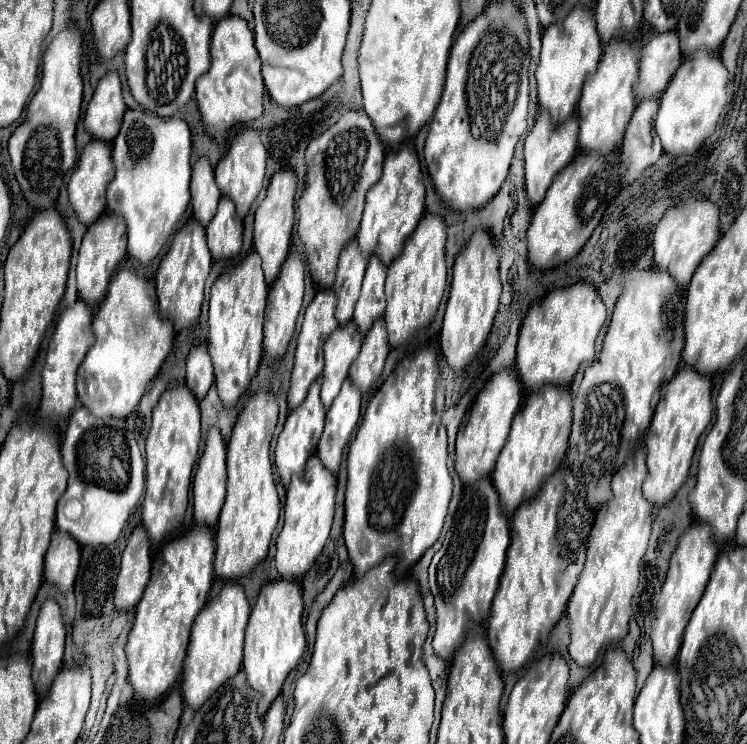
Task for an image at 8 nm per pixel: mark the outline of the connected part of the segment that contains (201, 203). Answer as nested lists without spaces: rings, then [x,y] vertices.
[[[206,156],[198,158],[192,164],[192,182],[190,182],[190,194],[192,194],[192,208],[194,218],[206,226],[210,218],[216,212],[216,182],[214,182],[214,170]]]

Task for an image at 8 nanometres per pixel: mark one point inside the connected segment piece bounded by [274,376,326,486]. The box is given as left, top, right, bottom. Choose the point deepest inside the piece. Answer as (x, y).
(304, 426)

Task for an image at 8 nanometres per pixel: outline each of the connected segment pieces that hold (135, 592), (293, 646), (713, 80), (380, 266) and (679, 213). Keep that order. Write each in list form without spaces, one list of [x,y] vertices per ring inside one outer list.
[[[136,526],[122,552],[120,574],[114,588],[116,610],[134,608],[150,578],[150,540],[142,526]]]
[[[274,580],[264,584],[252,608],[252,614],[246,626],[242,668],[246,672],[248,684],[262,694],[262,700],[258,704],[260,716],[264,716],[272,700],[280,694],[280,688],[286,676],[304,654],[306,638],[302,628],[302,612],[304,612],[302,588],[296,580]]]
[[[696,52],[694,58],[682,60],[668,88],[660,98],[660,110],[654,120],[656,134],[670,154],[694,154],[700,144],[714,132],[720,112],[726,104],[728,72],[716,54]]]
[[[374,254],[368,260],[362,292],[354,310],[354,322],[358,324],[358,328],[362,328],[364,334],[366,328],[374,324],[374,320],[384,316],[384,308],[386,308],[384,280],[386,280],[386,264]]]
[[[688,198],[678,202],[676,206],[668,208],[662,220],[658,222],[654,230],[654,262],[658,270],[666,270],[672,274],[678,286],[686,286],[702,262],[704,256],[710,254],[710,250],[716,246],[720,238],[718,228],[718,206],[710,202],[708,198]]]

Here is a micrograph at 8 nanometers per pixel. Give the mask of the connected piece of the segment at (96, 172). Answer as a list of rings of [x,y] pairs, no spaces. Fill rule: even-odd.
[[[92,140],[84,146],[78,164],[70,176],[68,182],[68,196],[70,196],[70,204],[76,212],[76,218],[90,226],[106,208],[106,186],[110,184],[110,180],[114,178],[114,164],[112,164],[112,150],[104,140]]]

